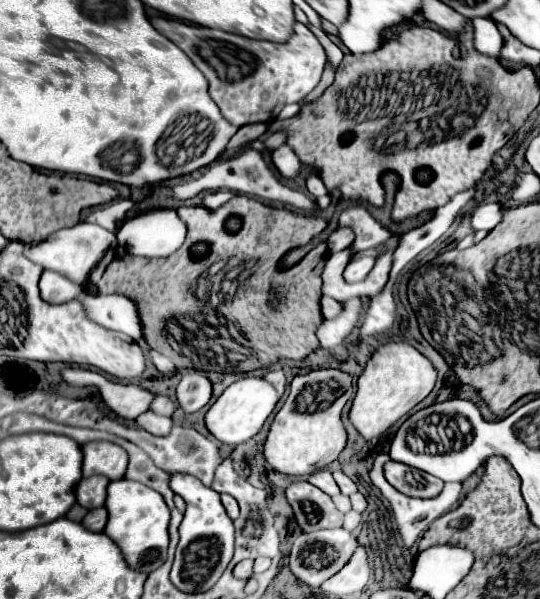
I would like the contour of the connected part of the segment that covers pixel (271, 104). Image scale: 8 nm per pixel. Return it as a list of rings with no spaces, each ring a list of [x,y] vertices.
[[[159,17],[153,25],[205,75],[209,81],[211,99],[217,103],[223,117],[237,127],[249,123],[271,123],[285,105],[297,103],[313,91],[327,61],[325,51],[315,35],[301,23],[295,23],[293,37],[283,45],[253,41],[233,33],[189,25],[177,19],[171,21]]]

